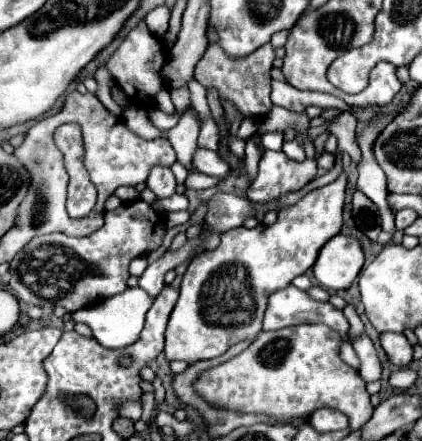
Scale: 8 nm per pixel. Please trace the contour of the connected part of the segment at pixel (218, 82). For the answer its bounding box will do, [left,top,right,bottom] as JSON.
[195,43,275,117]

